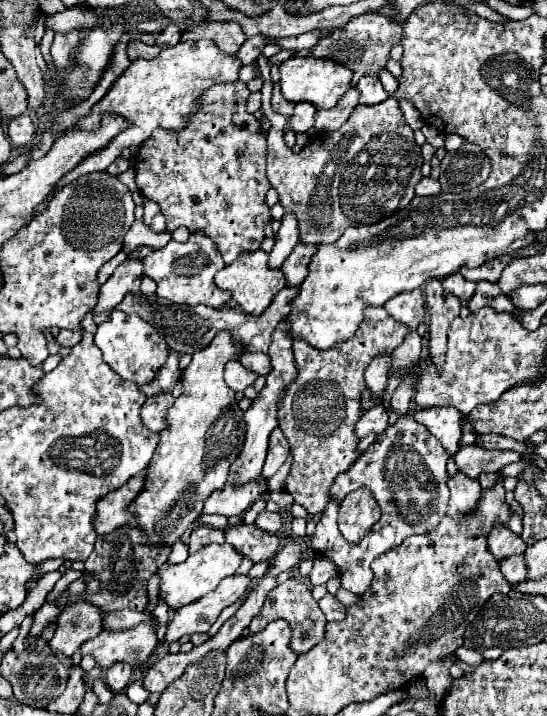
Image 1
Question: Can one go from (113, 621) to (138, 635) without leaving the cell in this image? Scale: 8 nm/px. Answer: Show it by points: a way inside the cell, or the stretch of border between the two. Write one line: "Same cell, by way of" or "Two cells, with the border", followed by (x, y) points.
Two cells, with the border (104, 629), (126, 630), (148, 620), (152, 621), (154, 627), (158, 628)

